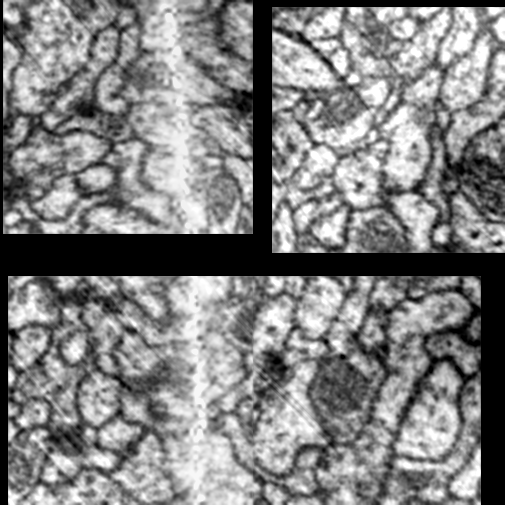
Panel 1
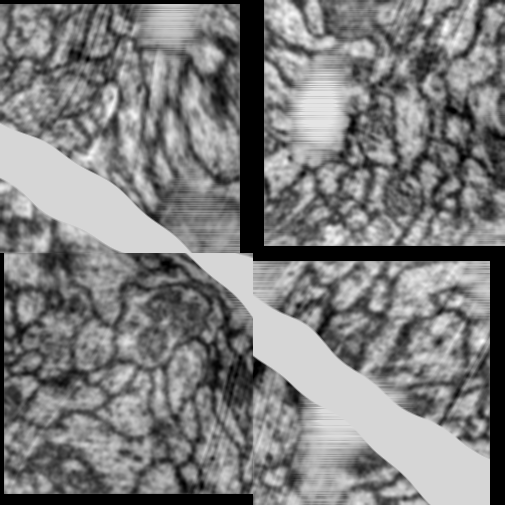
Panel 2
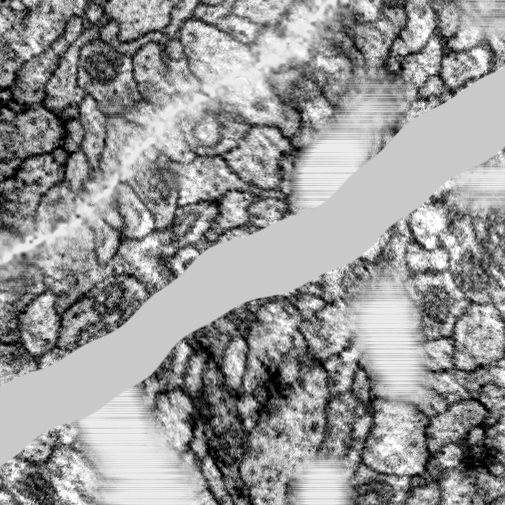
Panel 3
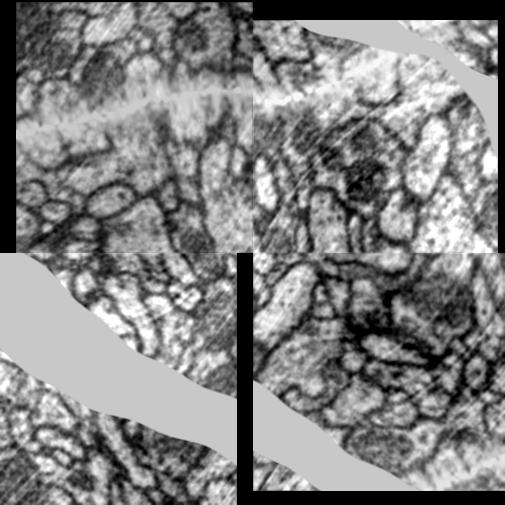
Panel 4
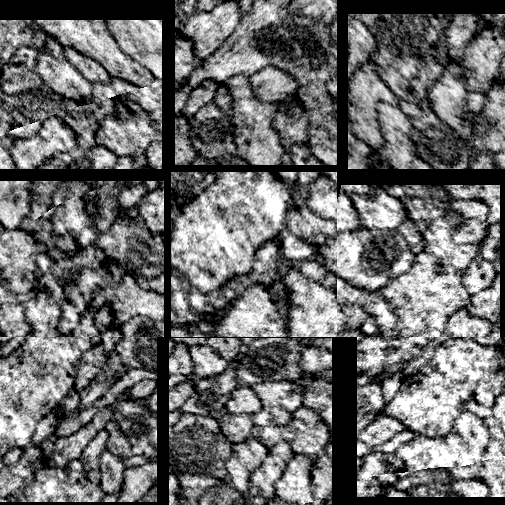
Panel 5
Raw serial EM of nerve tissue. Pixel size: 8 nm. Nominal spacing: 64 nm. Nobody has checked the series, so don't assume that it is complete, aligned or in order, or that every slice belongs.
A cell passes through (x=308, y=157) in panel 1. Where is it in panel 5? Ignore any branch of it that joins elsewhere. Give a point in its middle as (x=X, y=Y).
(x=13, y=253)

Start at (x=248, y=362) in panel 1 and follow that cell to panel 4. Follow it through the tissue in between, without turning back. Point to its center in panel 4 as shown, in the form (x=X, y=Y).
(x=263, y=189)

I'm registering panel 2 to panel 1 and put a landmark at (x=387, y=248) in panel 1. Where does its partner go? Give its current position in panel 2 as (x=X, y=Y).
(x=403, y=209)

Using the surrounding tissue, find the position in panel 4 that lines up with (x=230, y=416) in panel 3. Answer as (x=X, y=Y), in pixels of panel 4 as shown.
(x=273, y=218)

